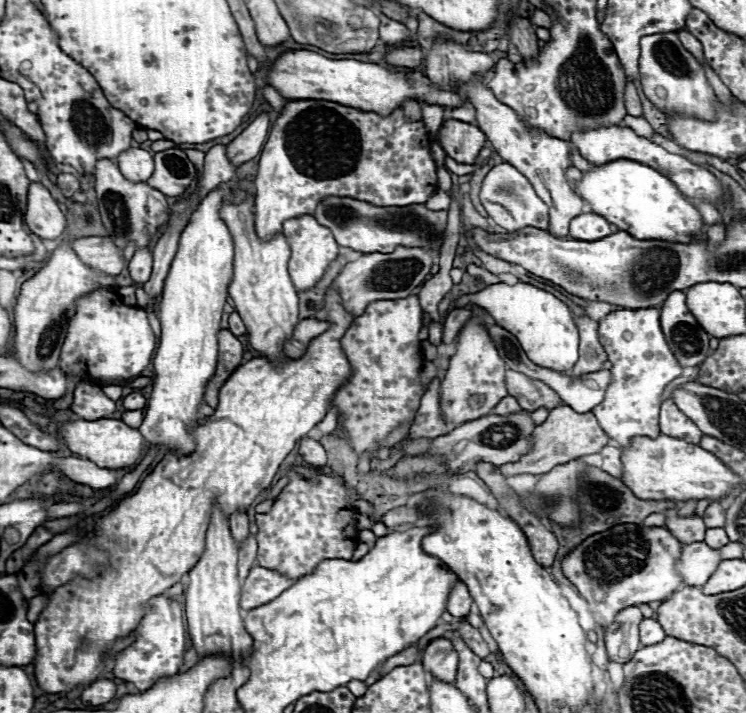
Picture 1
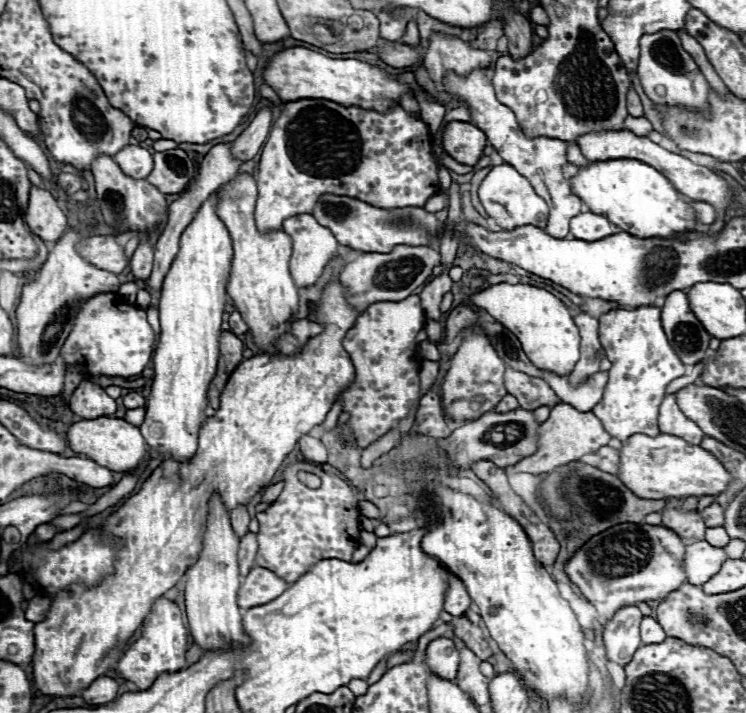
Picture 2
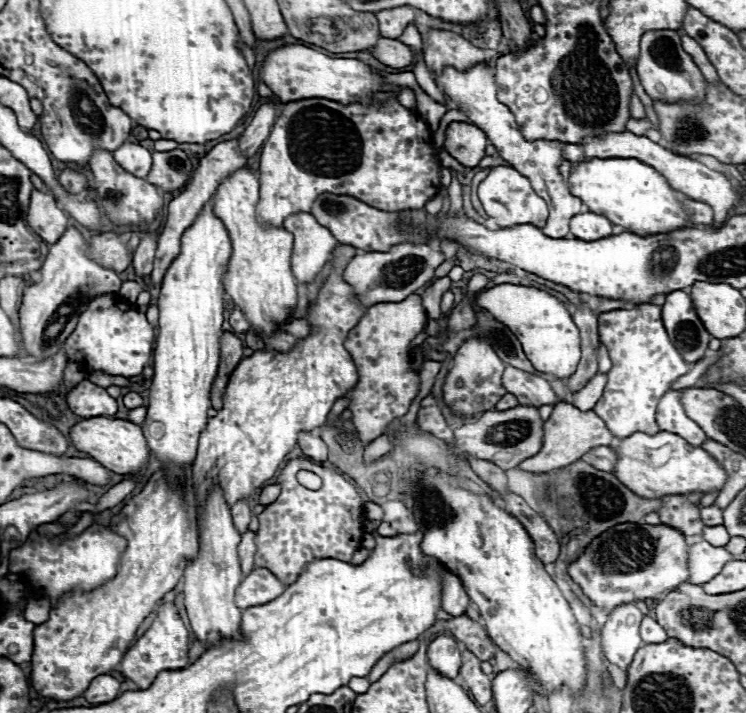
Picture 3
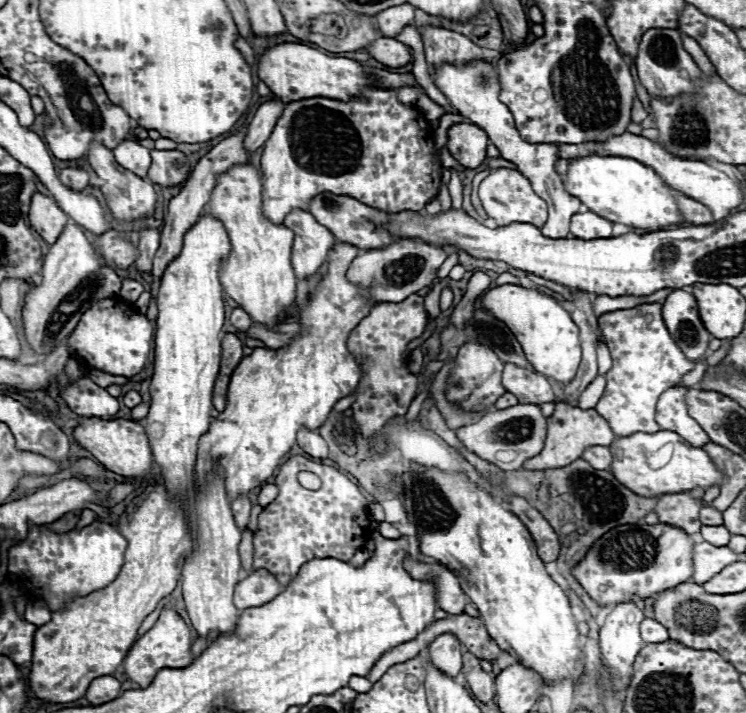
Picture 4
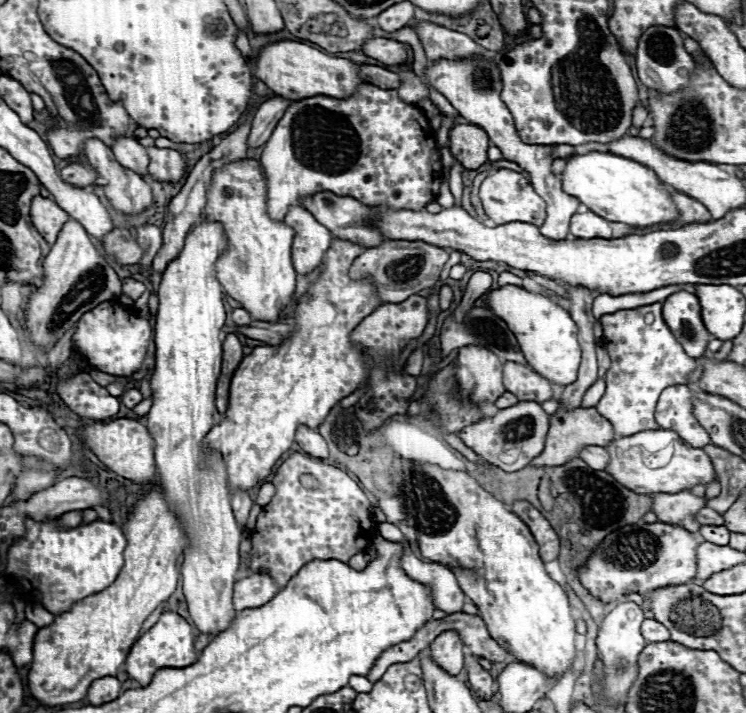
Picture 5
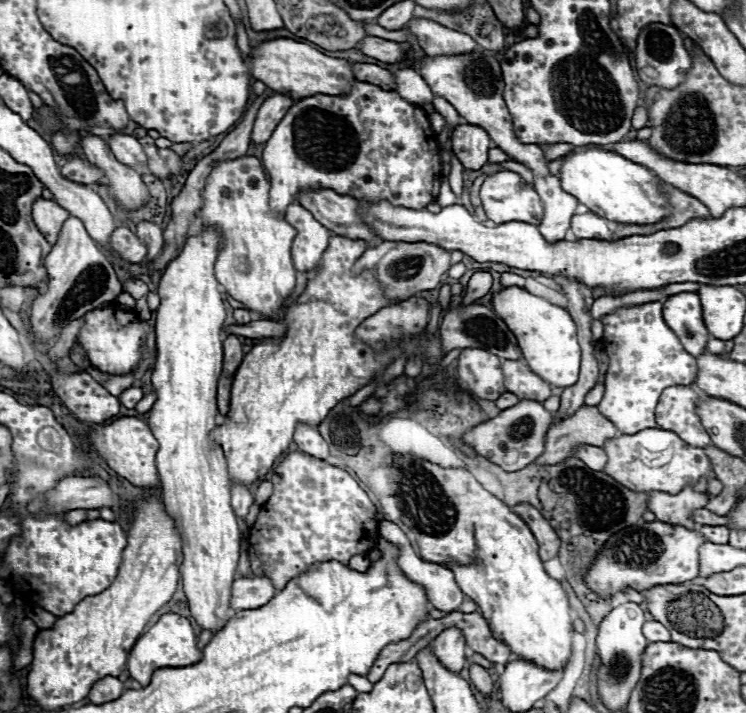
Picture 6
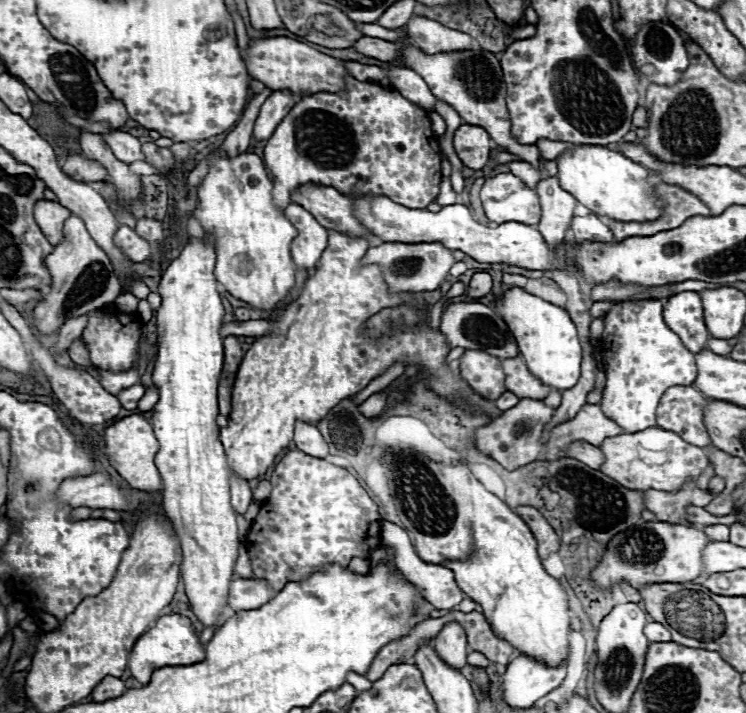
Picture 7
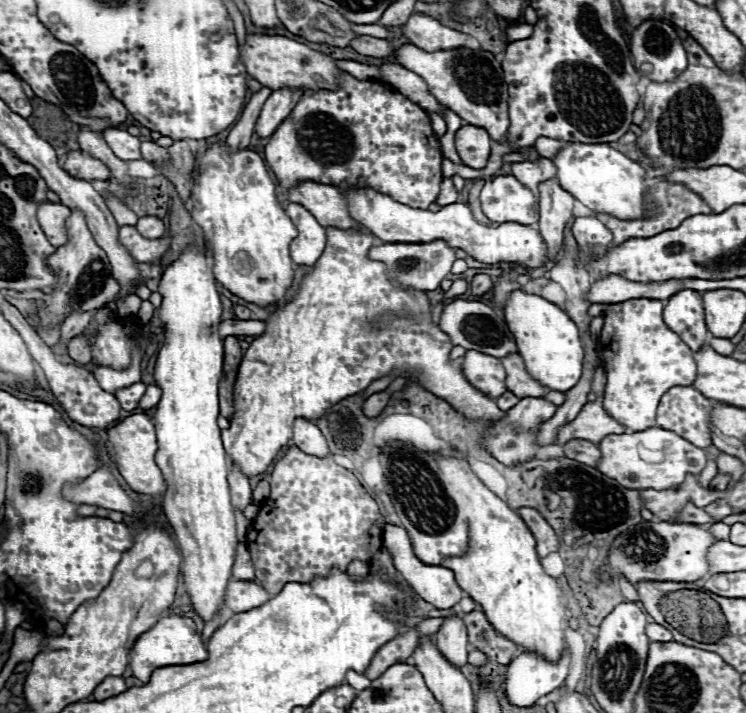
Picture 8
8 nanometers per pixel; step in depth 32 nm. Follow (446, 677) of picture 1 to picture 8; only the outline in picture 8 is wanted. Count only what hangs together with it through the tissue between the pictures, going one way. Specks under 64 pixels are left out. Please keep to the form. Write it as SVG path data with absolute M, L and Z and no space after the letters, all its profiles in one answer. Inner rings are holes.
M456 614L444 618L442 628L436 634L436 646L454 666L464 666L468 656L468 632L464 620Z

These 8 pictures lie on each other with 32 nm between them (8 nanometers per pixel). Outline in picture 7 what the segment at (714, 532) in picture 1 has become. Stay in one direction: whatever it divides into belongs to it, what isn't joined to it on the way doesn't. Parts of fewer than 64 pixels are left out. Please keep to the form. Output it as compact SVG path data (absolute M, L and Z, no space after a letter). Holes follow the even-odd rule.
M712 524L712 526L706 526L704 532L706 532L712 540L716 540L716 542L724 542L724 540L728 540L730 526L726 526L726 524Z

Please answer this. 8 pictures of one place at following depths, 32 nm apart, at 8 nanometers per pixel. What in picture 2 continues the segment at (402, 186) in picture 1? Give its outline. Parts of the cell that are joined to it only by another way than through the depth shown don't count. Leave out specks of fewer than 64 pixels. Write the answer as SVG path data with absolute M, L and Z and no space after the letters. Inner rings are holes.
M308 98L286 102L280 118L274 122L270 136L262 148L258 166L258 230L280 230L282 222L296 214L310 214L322 194L358 198L376 208L408 208L424 206L438 194L438 162L432 154L432 136L428 126L410 116L400 104L394 104L386 114L360 106L342 106L332 100Z

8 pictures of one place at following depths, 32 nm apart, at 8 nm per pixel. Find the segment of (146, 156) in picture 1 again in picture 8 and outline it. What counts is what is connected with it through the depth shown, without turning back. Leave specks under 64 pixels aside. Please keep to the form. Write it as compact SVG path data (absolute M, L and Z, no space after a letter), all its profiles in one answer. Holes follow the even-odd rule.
M114 126L102 130L102 134L104 134L104 140L108 142L108 146L114 150L114 154L120 160L140 160L142 158L140 140L136 136L128 134L122 128L114 128Z

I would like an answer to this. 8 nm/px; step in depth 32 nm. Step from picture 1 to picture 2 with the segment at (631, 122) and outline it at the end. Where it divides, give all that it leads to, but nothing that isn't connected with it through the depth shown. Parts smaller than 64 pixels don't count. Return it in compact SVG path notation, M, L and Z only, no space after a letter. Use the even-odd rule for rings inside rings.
M628 116L628 120L624 122L624 126L630 128L638 136L648 134L648 128L650 128L650 124L644 124L644 118L632 118L632 116Z

